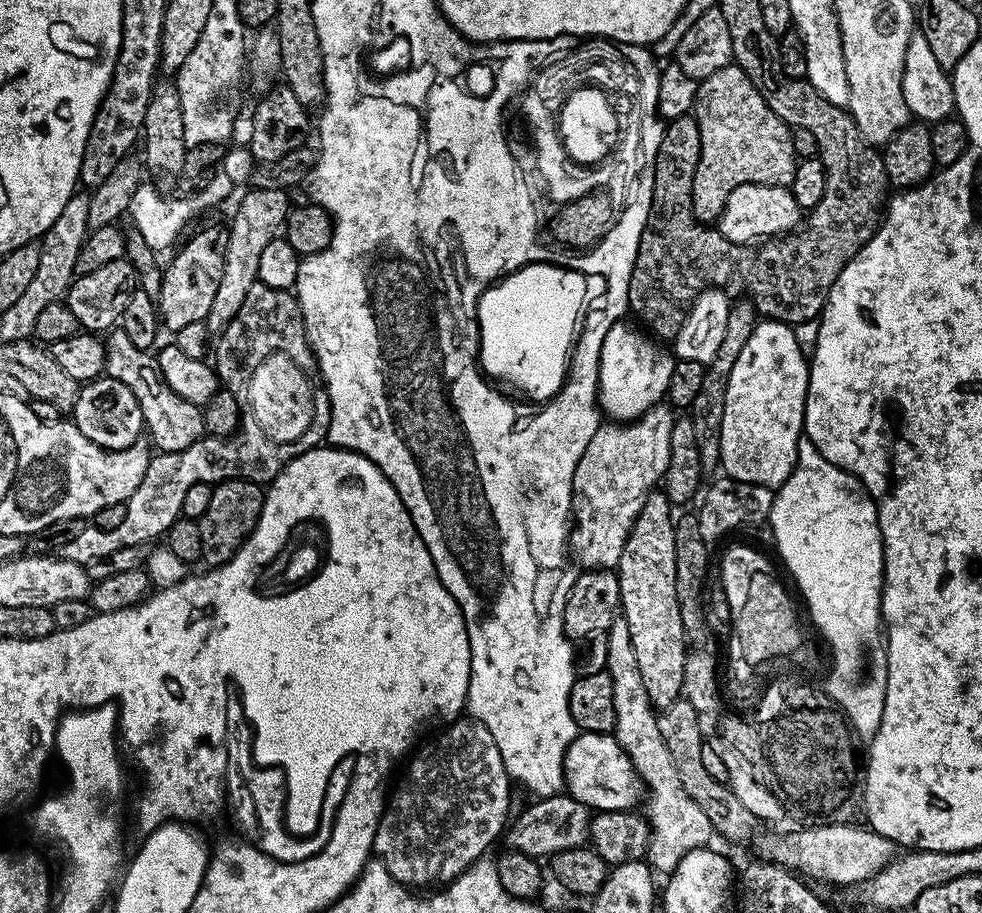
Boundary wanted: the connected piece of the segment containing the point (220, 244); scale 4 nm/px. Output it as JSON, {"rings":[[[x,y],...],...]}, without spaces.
{"rings":[[[227,227],[204,228],[197,236],[192,236],[184,245],[179,245],[180,253],[163,269],[161,294],[158,301],[160,322],[169,333],[191,326],[193,322],[205,322],[210,314],[210,305],[222,279],[222,266],[228,242]]]}

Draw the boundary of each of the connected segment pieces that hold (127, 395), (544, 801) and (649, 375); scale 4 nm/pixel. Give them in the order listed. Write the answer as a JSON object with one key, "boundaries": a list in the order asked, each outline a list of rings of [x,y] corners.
{"boundaries":[[[[107,374],[99,380],[87,381],[81,387],[75,406],[70,413],[76,428],[90,438],[98,446],[107,448],[110,452],[117,452],[137,443],[145,431],[142,410],[138,406],[138,398],[122,382]]],[[[569,794],[545,796],[531,802],[533,804],[517,820],[515,817],[507,829],[507,847],[511,851],[521,852],[533,858],[551,858],[557,852],[571,852],[573,848],[583,848],[589,843],[593,813],[582,802],[576,801]]],[[[626,320],[616,321],[606,332],[602,354],[599,355],[598,402],[601,411],[616,422],[636,420],[653,405],[661,403],[677,364],[675,355],[669,349],[667,351],[656,342],[653,345],[647,333],[636,330],[628,323]]]]}

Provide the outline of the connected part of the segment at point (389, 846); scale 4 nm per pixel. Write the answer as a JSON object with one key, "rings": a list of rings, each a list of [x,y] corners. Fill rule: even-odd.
{"rings":[[[460,718],[433,736],[436,737],[429,744],[421,743],[415,749],[408,772],[393,796],[391,793],[372,835],[373,855],[383,862],[396,881],[408,888],[422,884],[444,886],[454,881],[452,879],[462,875],[499,836],[501,839],[510,820],[510,777],[498,746],[494,746],[494,738],[490,738],[490,730],[474,719]]]}

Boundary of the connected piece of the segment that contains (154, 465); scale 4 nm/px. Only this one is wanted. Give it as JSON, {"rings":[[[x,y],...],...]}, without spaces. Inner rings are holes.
{"rings":[[[259,282],[254,286],[250,286],[242,306],[238,309],[238,314],[234,314],[232,321],[219,333],[218,339],[220,341],[217,344],[215,341],[214,344],[216,374],[220,377],[221,385],[231,391],[237,400],[237,406],[240,407],[238,432],[240,436],[244,435],[248,440],[242,441],[241,444],[230,444],[232,442],[226,442],[222,437],[206,434],[198,442],[194,442],[194,446],[188,446],[181,452],[162,452],[153,455],[148,461],[146,474],[142,478],[138,490],[134,490],[134,494],[126,502],[126,519],[115,530],[102,530],[95,526],[82,530],[82,534],[78,534],[78,538],[74,538],[74,542],[70,542],[60,548],[59,559],[78,562],[87,566],[96,560],[105,560],[110,554],[114,554],[114,550],[122,550],[126,546],[144,546],[147,545],[147,540],[156,540],[159,536],[161,539],[167,533],[169,526],[176,520],[181,519],[182,501],[186,498],[186,490],[190,490],[190,486],[195,484],[215,486],[221,484],[223,480],[252,480],[254,483],[264,486],[276,477],[281,468],[284,468],[296,456],[309,452],[312,448],[325,443],[328,427],[332,421],[328,392],[324,389],[323,379],[318,375],[316,356],[312,352],[312,347],[308,345],[308,331],[304,328],[304,315],[300,309],[300,301],[296,299],[291,291],[275,288],[274,286],[266,286]],[[275,355],[292,362],[299,375],[306,378],[306,383],[312,388],[313,392],[313,414],[309,417],[307,424],[304,425],[303,432],[299,436],[293,436],[292,439],[283,441],[266,434],[266,430],[263,429],[254,407],[248,401],[248,387],[251,386],[252,381],[255,379],[255,373],[259,368],[263,367],[263,364],[267,364],[267,359]]]}

